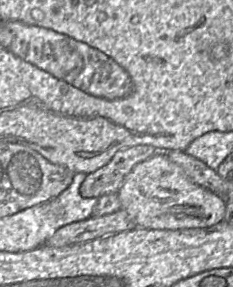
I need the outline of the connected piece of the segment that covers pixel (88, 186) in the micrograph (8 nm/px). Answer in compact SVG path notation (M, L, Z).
M136 145L118 151L106 165L86 176L79 188L81 196L100 198L107 194L117 194L133 167L157 152L158 150L150 145Z

